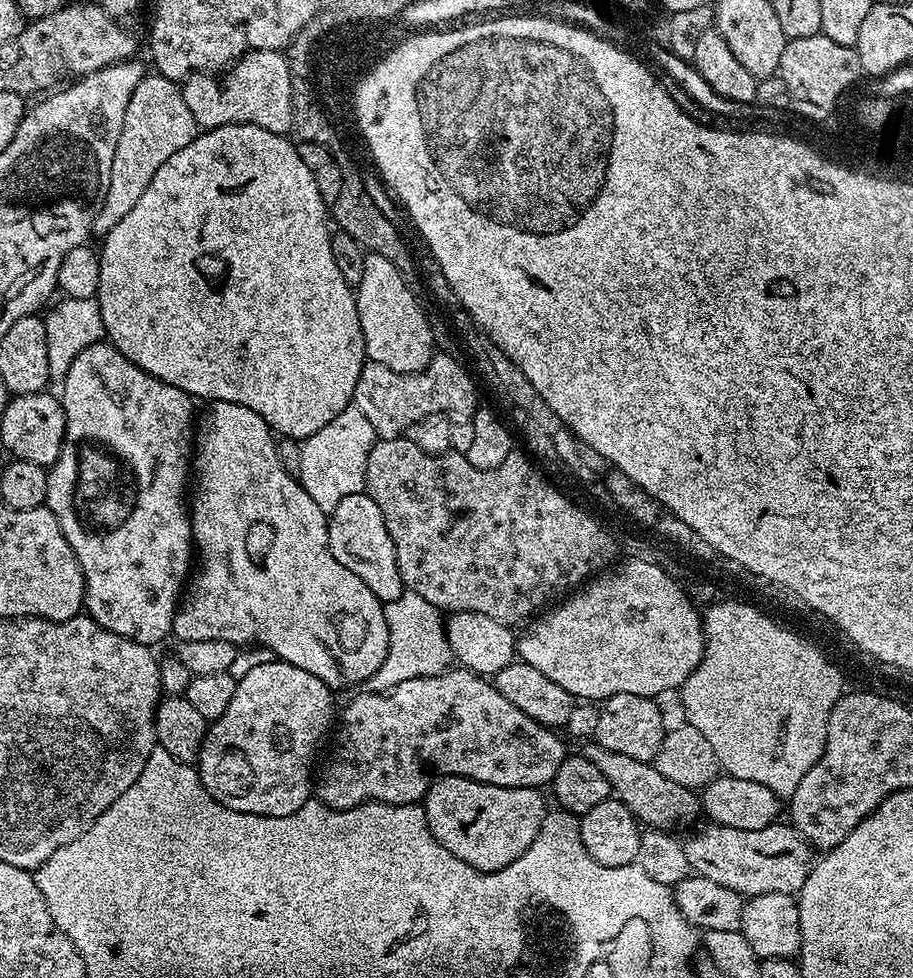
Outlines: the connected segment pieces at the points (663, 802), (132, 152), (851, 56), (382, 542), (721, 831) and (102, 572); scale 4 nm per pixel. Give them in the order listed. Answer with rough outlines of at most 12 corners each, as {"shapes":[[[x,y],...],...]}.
{"shapes":[[[595,742],[582,754],[645,829],[701,819],[701,797],[655,763]],[[146,74],[92,223],[102,238],[198,135],[181,85]],[[787,41],[778,74],[823,112],[862,76],[855,47]],[[378,502],[328,516],[330,554],[387,602],[406,590]],[[716,823],[683,841],[695,875],[745,898],[800,893],[814,849],[791,823]],[[107,342],[58,392],[44,504],[98,626],[172,636],[193,397]]]}

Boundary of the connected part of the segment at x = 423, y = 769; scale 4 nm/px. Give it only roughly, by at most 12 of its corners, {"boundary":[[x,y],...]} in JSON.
{"boundary":[[468,668],[364,690],[314,776],[328,808],[433,780],[551,785],[557,733]]}

